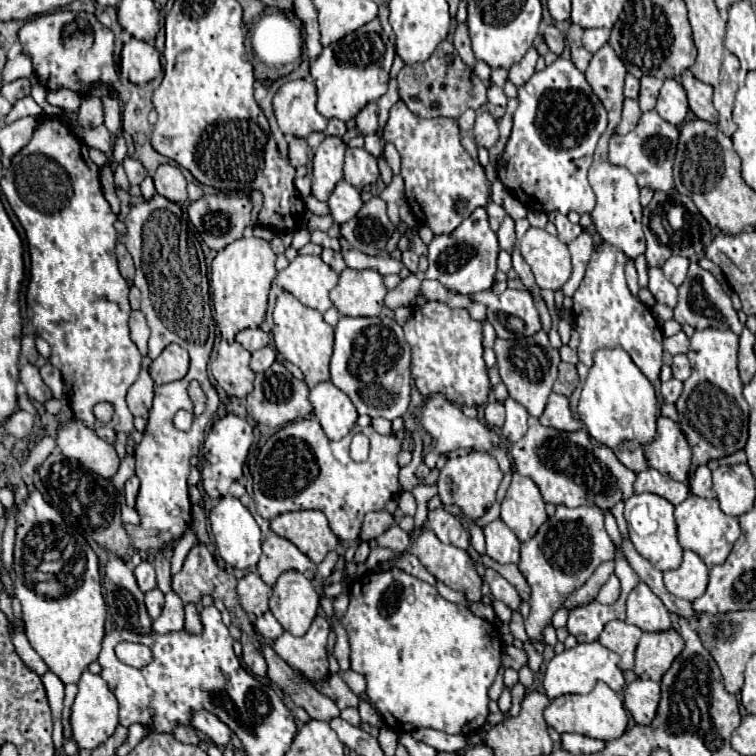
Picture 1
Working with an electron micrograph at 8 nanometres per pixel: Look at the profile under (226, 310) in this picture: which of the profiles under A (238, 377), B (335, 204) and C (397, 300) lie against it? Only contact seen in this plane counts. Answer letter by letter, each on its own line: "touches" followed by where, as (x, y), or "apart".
A: touches (227, 340)
B: apart
C: apart

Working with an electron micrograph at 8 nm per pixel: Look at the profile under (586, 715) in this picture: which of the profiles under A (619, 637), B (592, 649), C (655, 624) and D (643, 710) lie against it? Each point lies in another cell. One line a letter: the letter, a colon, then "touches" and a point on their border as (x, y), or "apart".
A: apart
B: touches (590, 691)
C: apart
D: touches (623, 703)

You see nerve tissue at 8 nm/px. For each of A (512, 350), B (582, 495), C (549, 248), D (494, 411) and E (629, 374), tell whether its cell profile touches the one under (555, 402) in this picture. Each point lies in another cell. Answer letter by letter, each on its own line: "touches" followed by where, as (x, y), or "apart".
A: touches (546, 404)
B: touches (557, 428)
C: apart
D: apart
E: touches (580, 420)

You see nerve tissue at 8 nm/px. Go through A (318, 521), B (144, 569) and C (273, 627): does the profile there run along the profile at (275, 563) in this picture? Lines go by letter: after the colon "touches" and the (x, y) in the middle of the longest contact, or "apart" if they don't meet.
A: touches (295, 546)
B: apart
C: apart

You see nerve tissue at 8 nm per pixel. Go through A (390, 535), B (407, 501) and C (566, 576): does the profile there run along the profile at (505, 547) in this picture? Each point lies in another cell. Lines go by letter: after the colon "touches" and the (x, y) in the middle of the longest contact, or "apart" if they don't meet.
A: apart
B: apart
C: touches (519, 554)

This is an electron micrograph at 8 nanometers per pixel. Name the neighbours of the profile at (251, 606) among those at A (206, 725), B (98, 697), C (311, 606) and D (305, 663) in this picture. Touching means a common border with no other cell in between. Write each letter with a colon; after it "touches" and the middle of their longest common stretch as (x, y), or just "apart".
A: apart
B: apart
C: touches (270, 598)
D: apart

